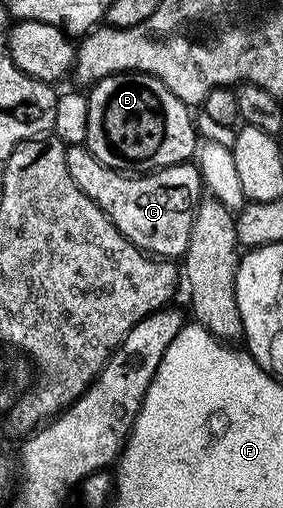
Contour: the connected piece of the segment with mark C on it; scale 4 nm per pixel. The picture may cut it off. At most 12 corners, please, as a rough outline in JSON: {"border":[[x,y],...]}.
{"border":[[85,145],[72,181],[151,257],[178,261],[204,195],[193,162],[121,175]]}

